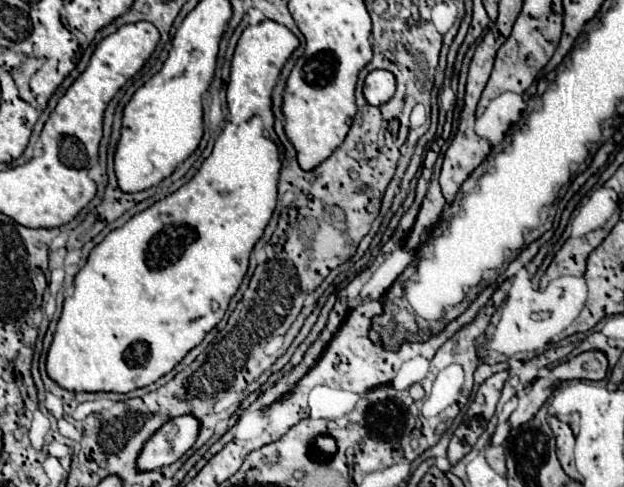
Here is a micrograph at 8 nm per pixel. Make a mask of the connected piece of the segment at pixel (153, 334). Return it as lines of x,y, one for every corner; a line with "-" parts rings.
270,19
246,27
232,57
228,121
210,157
186,185
136,213
126,225
110,231
104,241
90,251
86,265
74,279
74,295
64,301
46,359
46,371
60,387
76,393
128,393
146,387
170,373
186,353
200,345
202,337
220,323
246,275
250,251
262,237
276,207
276,185
282,161
280,143
274,133
272,89
298,43
298,37
290,29

